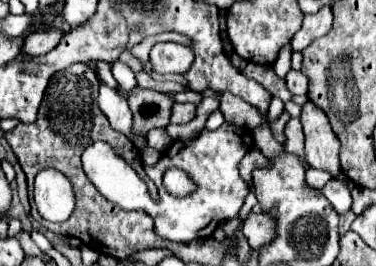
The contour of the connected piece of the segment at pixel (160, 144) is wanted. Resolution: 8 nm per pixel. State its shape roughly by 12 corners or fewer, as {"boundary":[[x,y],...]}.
{"boundary":[[165,128],[152,129],[146,144],[163,152],[173,143]]}

